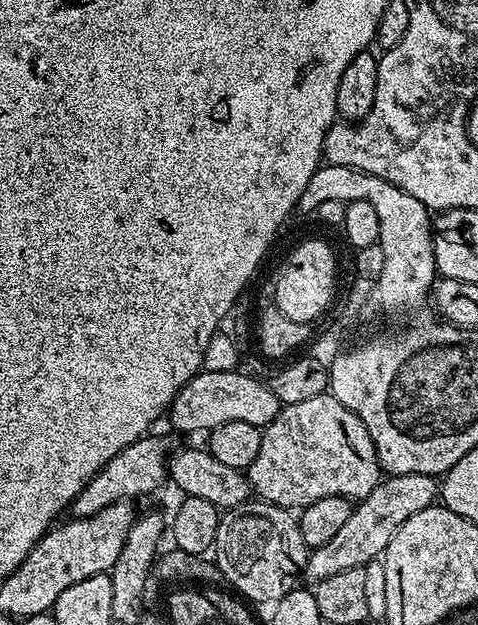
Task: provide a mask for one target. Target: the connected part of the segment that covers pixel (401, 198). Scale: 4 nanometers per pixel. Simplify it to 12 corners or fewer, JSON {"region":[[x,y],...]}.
{"region":[[327,162],[297,208],[364,200],[385,250],[383,300],[430,293],[433,220],[413,194]]}

